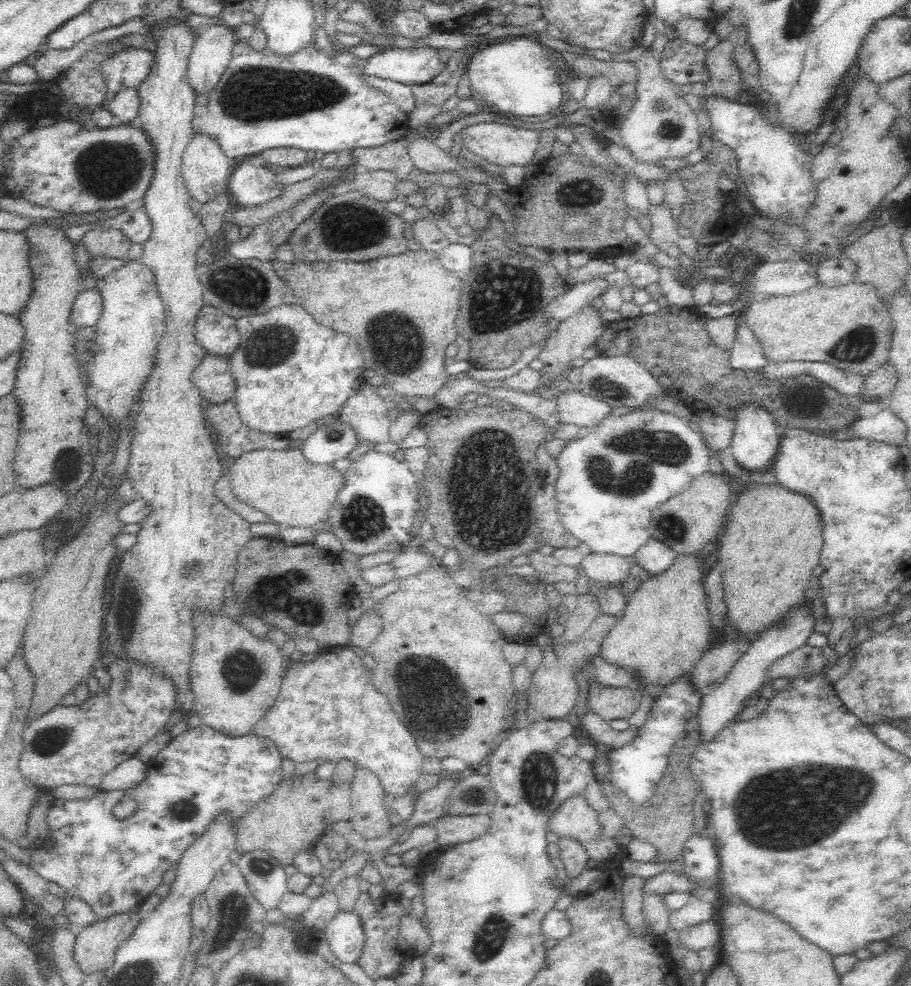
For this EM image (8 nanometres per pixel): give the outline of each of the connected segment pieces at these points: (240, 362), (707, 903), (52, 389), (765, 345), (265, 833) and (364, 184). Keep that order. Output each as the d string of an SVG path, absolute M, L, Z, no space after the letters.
M282 303L282 306L264 314L238 318L235 325L239 334L238 346L227 357L235 382L233 401L242 424L252 430L266 434L287 434L305 428L324 416L339 414L344 403L365 382L365 359L354 339L318 324L298 303Z
M690 897L680 910L674 910L668 914L667 928L682 932L685 928L706 922L712 919L713 901L711 899L696 899Z
M36 220L30 223L21 233L28 245L27 263L32 272L32 290L24 308L15 315L23 326L24 338L19 344L19 357L16 361L15 381L9 394L15 398L20 408L20 433L15 448L13 475L16 490L24 490L41 484L52 483L68 491L72 501L74 494L84 486L92 474L92 447L86 441L84 418L89 400L82 380L82 370L74 348L77 326L71 321L72 308L76 296L82 291L83 274L76 265L77 244L72 243L65 228L57 228L48 220Z
M818 283L805 292L790 294L790 296L776 296L776 298L766 298L762 302L754 300L746 306L743 310L739 311L744 317L745 325L754 333L755 339L760 343L764 358L767 362L794 362L794 361L810 361L810 362L827 362L836 368L842 370L849 370L858 376L870 376L876 368L884 366L888 362L889 352L891 348L891 338L893 336L893 318L889 314L888 306L882 304L876 289L868 284L849 283L840 287L828 287L824 284Z
M314 771L310 774L289 783L285 777L278 784L272 796L268 796L264 802L260 802L256 808L252 808L246 816L242 816L235 824L235 851L242 855L254 850L261 850L272 855L281 865L288 866L292 862L292 857L301 850L309 848L310 842L314 838L321 836L322 829L326 828L324 820L329 822L347 821L351 817L351 785L344 783L337 787L330 787L329 780L319 780Z
M360 170L356 173L352 188L363 196L385 203L396 198L399 184L392 172Z

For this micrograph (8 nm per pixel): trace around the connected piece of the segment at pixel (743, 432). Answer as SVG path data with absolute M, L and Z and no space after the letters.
M744 404L736 410L734 435L731 440L731 451L736 464L746 472L765 472L773 468L774 458L778 454L782 430L774 423L772 415L754 404Z

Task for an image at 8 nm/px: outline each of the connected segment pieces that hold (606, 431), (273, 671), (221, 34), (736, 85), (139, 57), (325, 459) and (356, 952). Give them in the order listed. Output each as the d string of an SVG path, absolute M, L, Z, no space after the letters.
M653 407L638 408L629 414L606 416L594 428L584 430L564 443L555 456L560 476L555 486L557 518L563 527L592 553L631 557L651 539L649 522L654 508L690 488L692 480L710 470L711 453L700 435L674 414Z
M226 614L219 615L195 615L196 641L193 646L192 667L190 679L192 691L194 691L194 710L204 726L227 736L246 736L252 733L252 729L266 714L266 711L276 702L279 695L283 676L288 662L281 655L270 638L256 639L248 633L244 627L234 623Z
M220 22L203 28L199 38L195 39L187 68L187 83L195 96L214 92L214 88L218 86L222 74L226 72L228 64L230 64L235 42L235 30L220 24Z
M740 28L724 42L719 42L709 53L705 54L705 72L707 77L702 81L701 98L726 98L728 100L740 103L740 96L745 93L745 86L740 76L740 71L736 68L732 58L732 53L736 50L737 45L745 38L745 29Z
M131 47L120 54L110 56L100 68L106 77L108 100L124 88L138 89L150 76L152 68L154 53L149 50Z
M337 420L324 428L316 427L306 442L298 442L304 460L309 464L333 464L357 445L355 432Z
M338 912L323 930L329 949L338 960L356 963L364 946L365 934L353 912Z

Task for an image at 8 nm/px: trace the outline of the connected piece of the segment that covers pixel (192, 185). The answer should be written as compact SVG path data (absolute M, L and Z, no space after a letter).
M196 132L181 160L181 174L190 197L204 205L225 192L231 163L212 136Z

